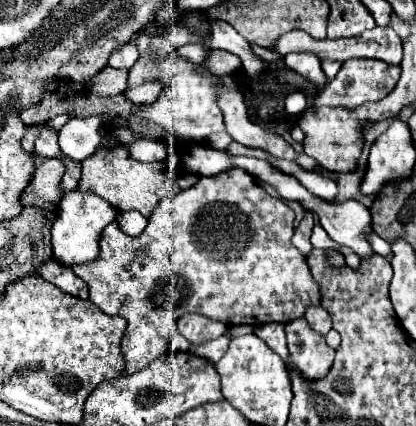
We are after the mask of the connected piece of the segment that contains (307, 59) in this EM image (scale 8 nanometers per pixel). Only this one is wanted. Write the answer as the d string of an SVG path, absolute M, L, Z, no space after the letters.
M290 53L284 59L284 63L316 85L326 85L326 81L328 81L322 67L320 67L320 59L312 53Z

